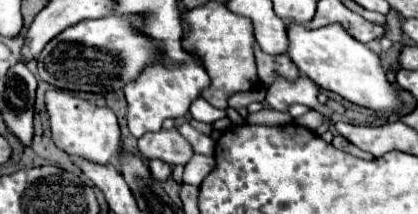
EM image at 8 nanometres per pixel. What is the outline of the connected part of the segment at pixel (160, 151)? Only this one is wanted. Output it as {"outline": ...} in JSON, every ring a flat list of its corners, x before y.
{"outline":[[176,127,146,133,138,139,138,149,146,159,162,159,168,165,186,165,194,155,192,145,178,133]]}

